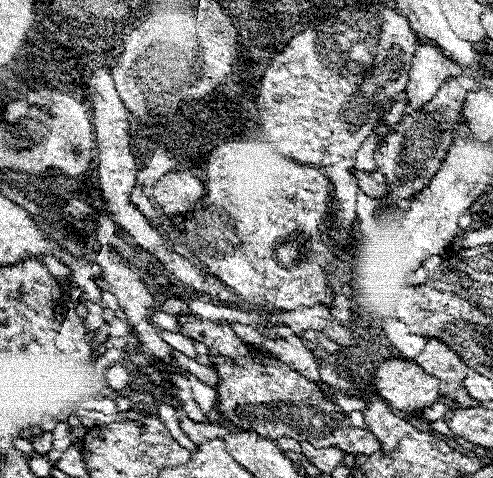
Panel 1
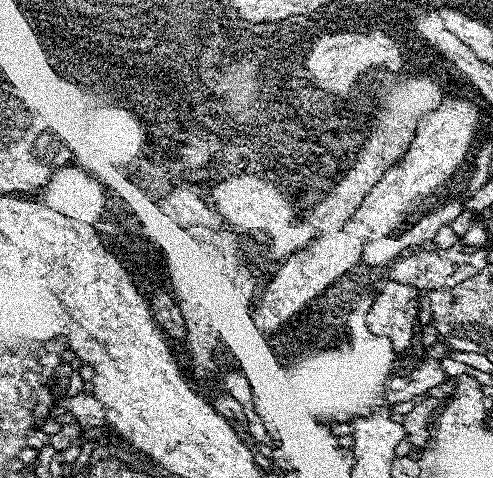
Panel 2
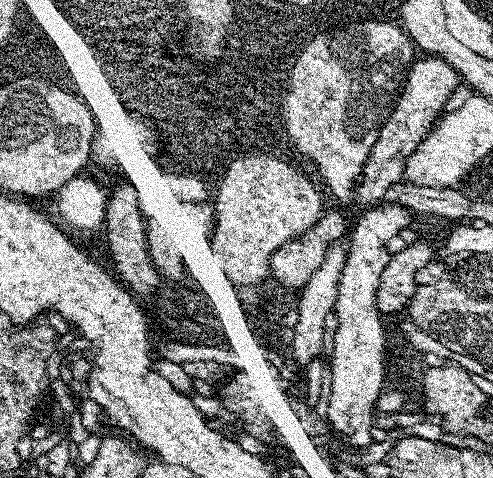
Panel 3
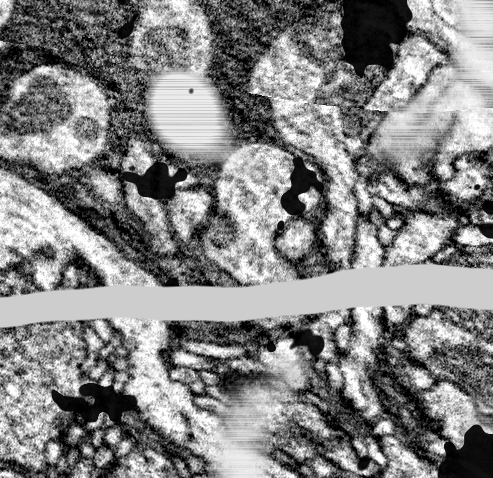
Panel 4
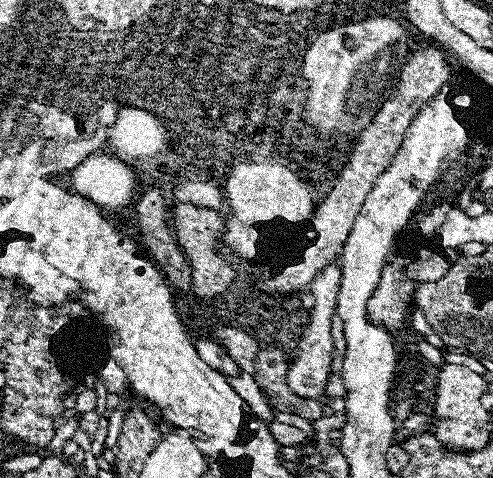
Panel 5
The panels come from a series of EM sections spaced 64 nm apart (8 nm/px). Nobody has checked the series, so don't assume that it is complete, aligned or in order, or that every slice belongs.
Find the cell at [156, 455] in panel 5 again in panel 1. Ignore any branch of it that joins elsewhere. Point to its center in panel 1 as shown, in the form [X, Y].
[211, 463]

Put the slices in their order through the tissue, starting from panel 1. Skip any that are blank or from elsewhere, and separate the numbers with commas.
1, 4, 3, 5, 2

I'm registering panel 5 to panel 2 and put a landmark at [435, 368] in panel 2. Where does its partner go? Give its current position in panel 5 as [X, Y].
[428, 362]

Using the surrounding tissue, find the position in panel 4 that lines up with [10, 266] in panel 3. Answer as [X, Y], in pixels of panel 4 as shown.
[39, 244]

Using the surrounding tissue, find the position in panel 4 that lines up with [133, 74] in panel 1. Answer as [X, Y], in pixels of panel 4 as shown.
[131, 52]

